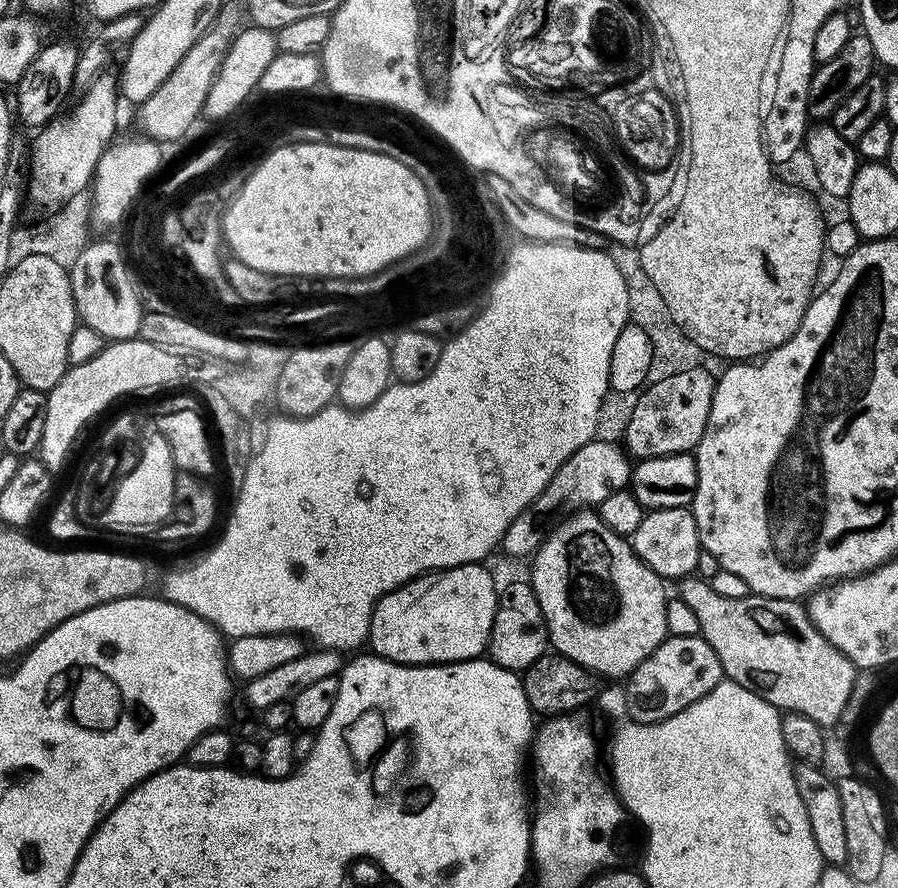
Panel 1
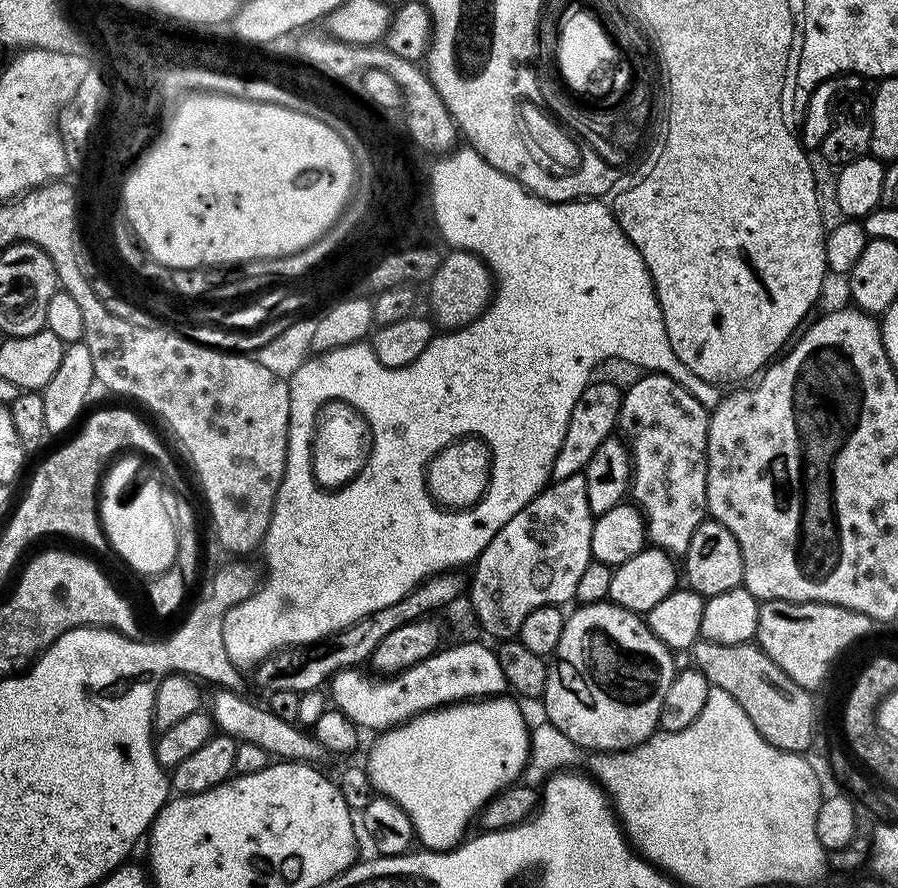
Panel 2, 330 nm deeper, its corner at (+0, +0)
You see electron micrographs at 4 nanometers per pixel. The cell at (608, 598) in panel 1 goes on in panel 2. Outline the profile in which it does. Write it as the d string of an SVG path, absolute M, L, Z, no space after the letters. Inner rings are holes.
M600 600L597 604L580 604L571 613L570 611L564 618L564 629L562 630L562 638L558 638L558 646L554 655L551 657L548 665L548 677L546 678L546 690L542 697L546 714L548 715L548 723L558 726L558 730L562 730L562 734L566 734L566 738L570 738L570 742L574 742L577 749L593 748L593 753L602 752L624 752L628 748L637 748L639 744L644 744L656 735L660 727L660 711L662 710L662 702L666 698L666 690L670 690L670 682L676 677L678 664L675 664L674 653L672 649L663 644L658 637L650 630L647 619L641 613L631 612L622 606L613 604L611 600Z

